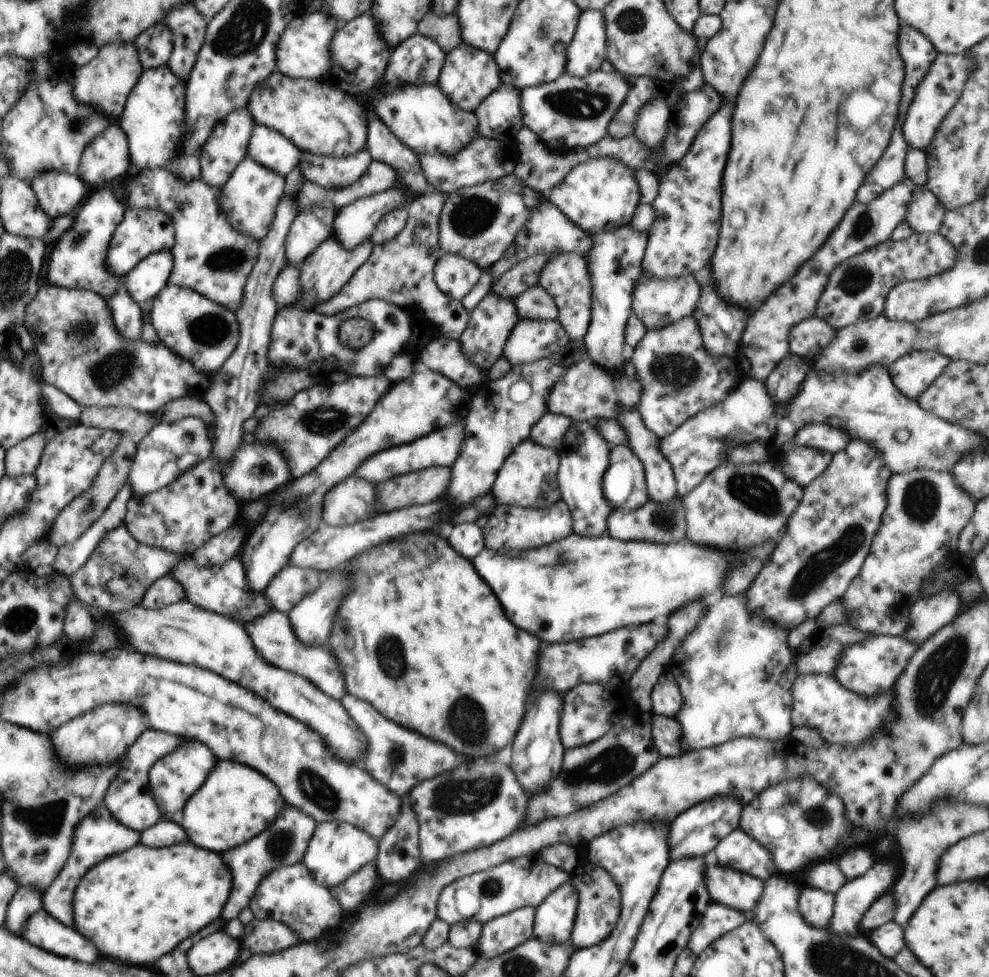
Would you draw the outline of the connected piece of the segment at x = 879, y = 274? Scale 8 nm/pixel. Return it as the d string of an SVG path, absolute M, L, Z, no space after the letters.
M939 232L916 233L904 240L885 240L875 247L843 260L829 276L820 296L816 316L827 320L830 326L841 329L859 320L875 319L883 314L888 293L898 283L926 279L951 269L958 251Z

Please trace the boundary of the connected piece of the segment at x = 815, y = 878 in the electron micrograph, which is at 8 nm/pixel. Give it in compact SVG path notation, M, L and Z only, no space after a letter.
M835 859L822 860L808 866L806 870L806 886L823 890L827 893L836 894L844 886L846 878L838 870Z

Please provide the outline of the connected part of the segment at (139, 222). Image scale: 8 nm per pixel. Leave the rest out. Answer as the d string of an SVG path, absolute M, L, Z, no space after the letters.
M148 208L126 210L124 220L120 222L120 226L116 228L116 232L112 236L105 263L108 265L109 272L112 271L120 278L124 278L131 268L134 268L149 254L161 250L170 251L175 244L175 226L164 212L158 212L158 210L152 210L152 208L150 210Z

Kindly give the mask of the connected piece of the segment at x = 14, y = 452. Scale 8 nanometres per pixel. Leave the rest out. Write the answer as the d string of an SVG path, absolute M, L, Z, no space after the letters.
M36 433L5 451L5 471L9 477L34 475L46 446L43 433Z

